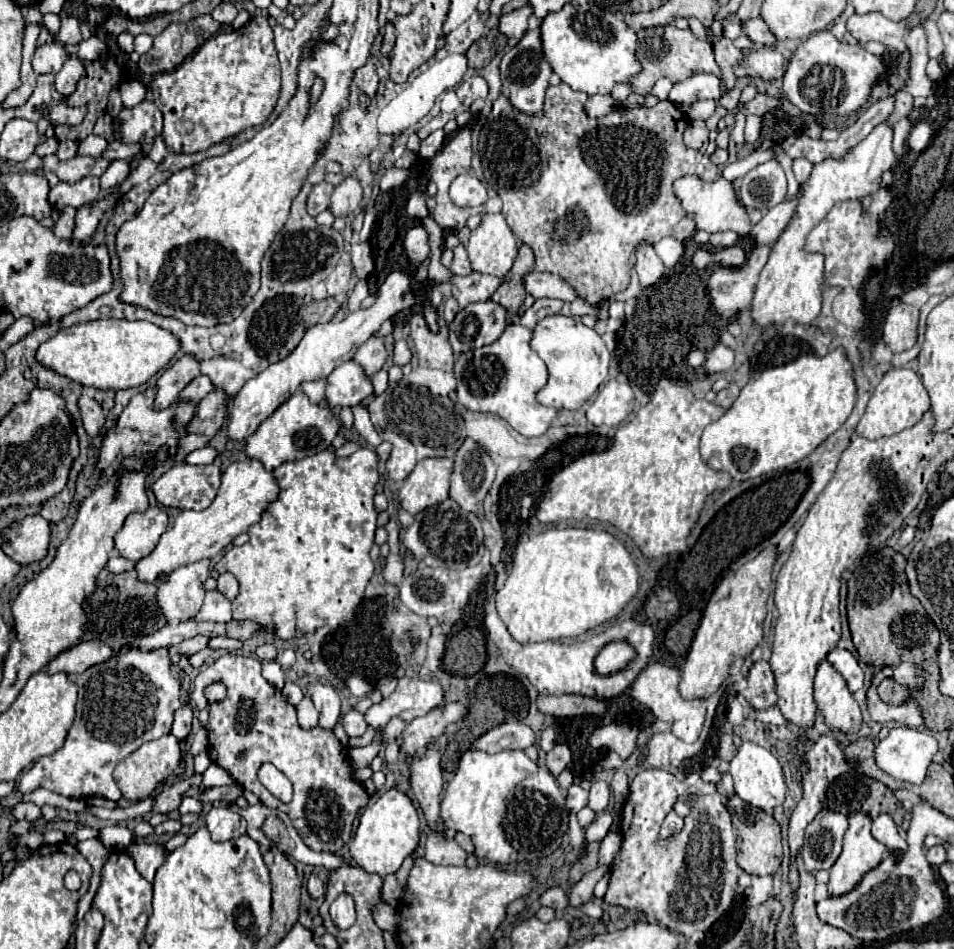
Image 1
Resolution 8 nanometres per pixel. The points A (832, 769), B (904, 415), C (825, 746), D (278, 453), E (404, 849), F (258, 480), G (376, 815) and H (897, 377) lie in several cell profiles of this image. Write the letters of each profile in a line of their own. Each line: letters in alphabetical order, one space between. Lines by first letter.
A C
B H
D
E G
F

